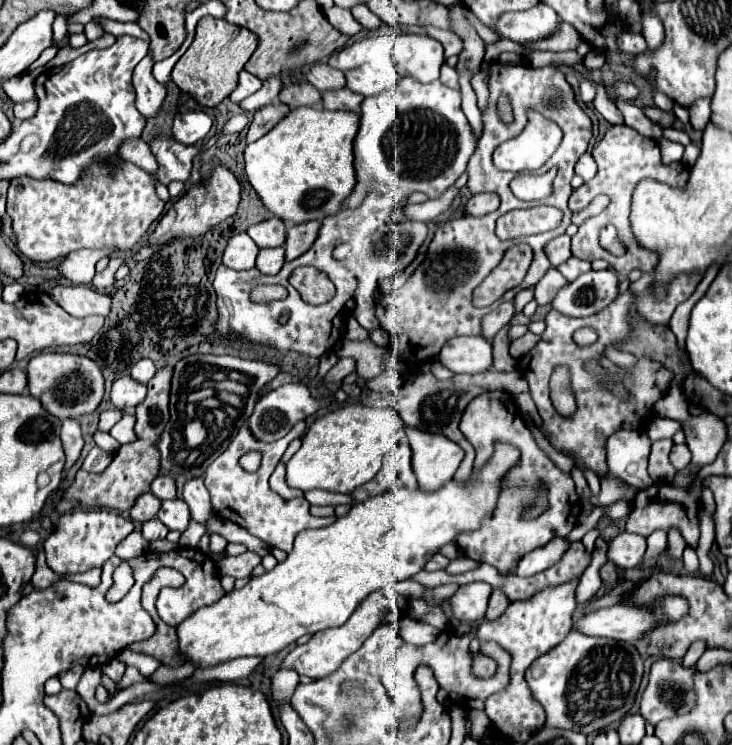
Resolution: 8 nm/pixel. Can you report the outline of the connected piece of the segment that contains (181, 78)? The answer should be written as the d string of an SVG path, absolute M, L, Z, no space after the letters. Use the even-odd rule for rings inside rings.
M204 17L196 27L194 43L174 65L172 81L202 105L216 107L236 89L238 73L244 69L246 61L252 57L256 47L258 47L258 39L246 27L238 27L216 17Z

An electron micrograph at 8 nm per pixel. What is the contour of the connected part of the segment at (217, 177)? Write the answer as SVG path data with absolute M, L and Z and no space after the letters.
M218 165L208 181L204 181L200 187L190 187L188 193L178 203L174 203L174 207L160 219L154 233L150 237L146 237L146 241L150 245L158 245L158 243L166 243L170 239L204 235L214 225L232 217L238 209L238 203L240 203L240 183L238 183L238 179L224 165Z

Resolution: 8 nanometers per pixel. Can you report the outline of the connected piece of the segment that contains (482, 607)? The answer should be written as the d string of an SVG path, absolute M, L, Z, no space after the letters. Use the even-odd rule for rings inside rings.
M482 581L460 585L456 595L450 599L453 613L452 624L464 623L464 625L477 628L484 620L490 595L492 595L492 587Z

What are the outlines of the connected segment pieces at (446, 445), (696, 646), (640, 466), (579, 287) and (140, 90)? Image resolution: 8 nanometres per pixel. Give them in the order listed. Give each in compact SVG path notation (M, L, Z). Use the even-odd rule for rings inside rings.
M406 429L412 449L412 467L418 485L424 491L440 489L450 481L462 463L464 451L438 433L422 433L420 429Z
M694 641L688 649L688 653L682 659L682 665L696 665L696 661L702 657L702 653L708 649L706 641Z
M620 429L608 437L608 467L614 479L620 479L636 489L646 489L652 485L648 475L648 455L650 439L646 431Z
M612 269L588 271L558 291L552 309L570 317L588 317L600 313L616 297L618 277Z
M148 53L134 69L136 107L144 117L156 115L156 111L160 109L166 97L166 89L152 77L152 67L154 67L154 59L152 53Z

